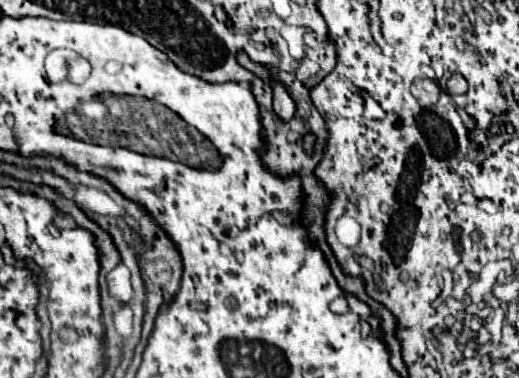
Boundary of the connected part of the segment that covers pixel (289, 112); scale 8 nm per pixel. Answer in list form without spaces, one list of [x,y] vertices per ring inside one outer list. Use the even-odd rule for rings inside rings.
[[[272,81],[272,87],[274,87],[274,97],[276,97],[272,109],[274,110],[276,117],[283,121],[290,121],[292,117],[294,117],[294,111],[296,111],[294,101],[290,99],[290,95],[286,93],[286,89],[284,89],[282,83]]]

